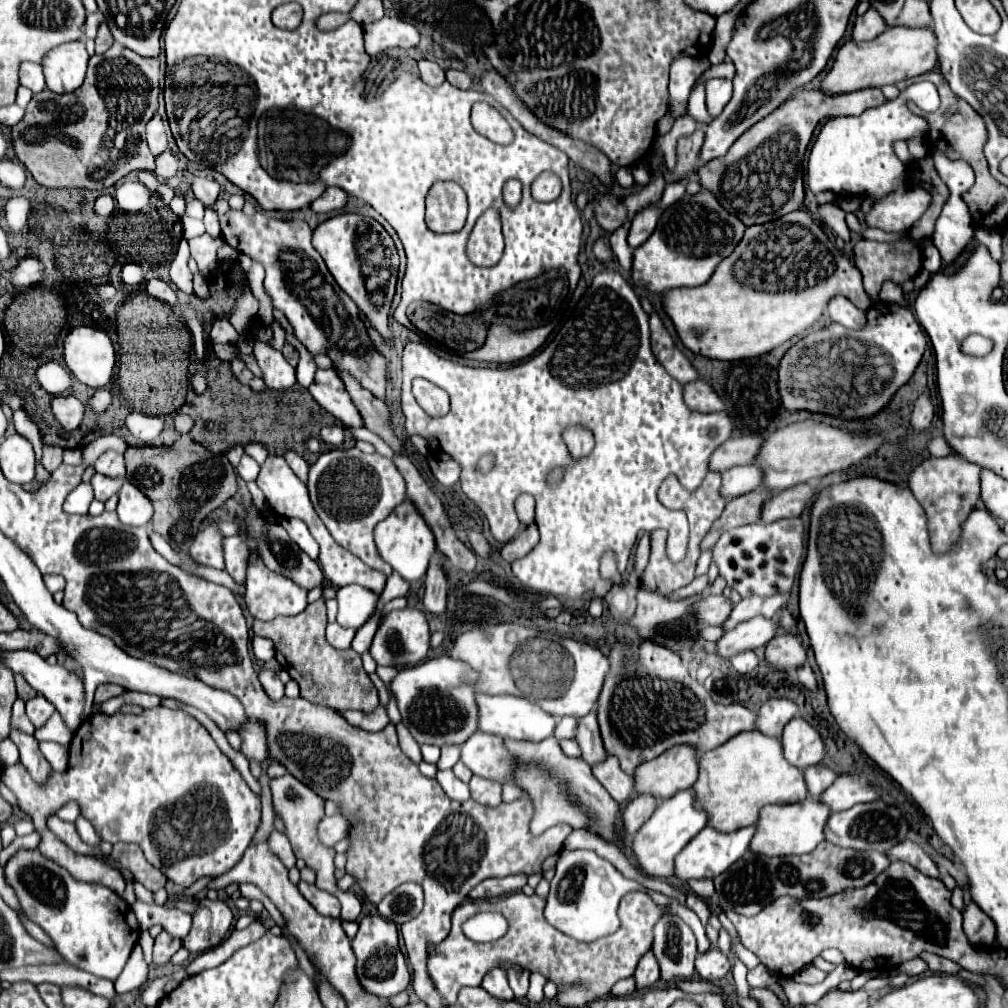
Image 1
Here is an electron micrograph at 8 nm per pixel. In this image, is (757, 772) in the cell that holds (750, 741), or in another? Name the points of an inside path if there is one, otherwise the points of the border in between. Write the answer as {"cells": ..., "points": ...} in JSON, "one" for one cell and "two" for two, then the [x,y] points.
{"cells":"one","points":[[748,757]]}

